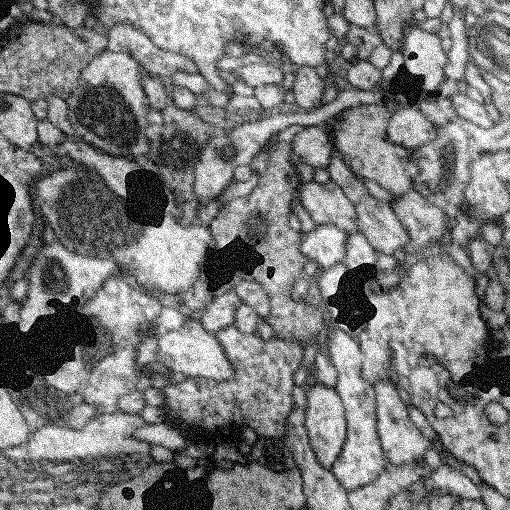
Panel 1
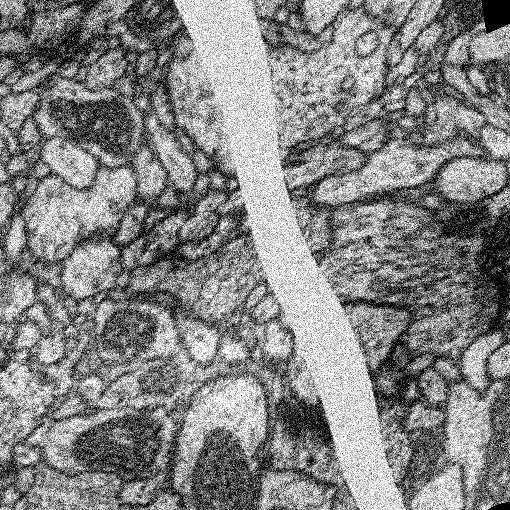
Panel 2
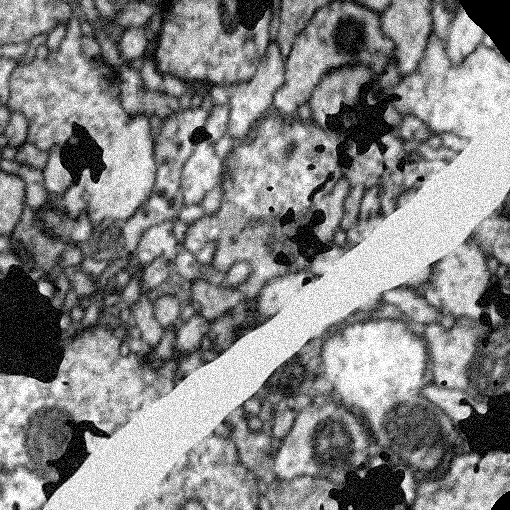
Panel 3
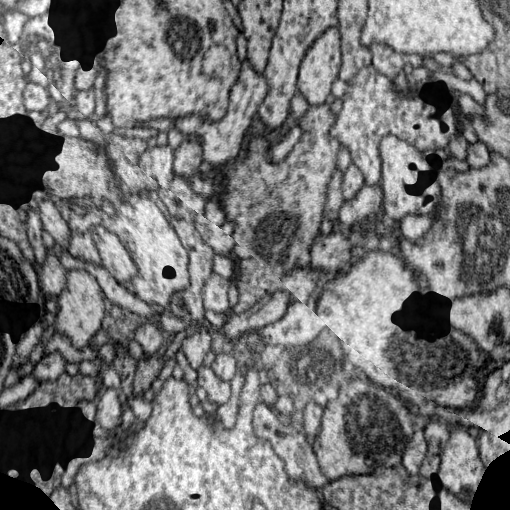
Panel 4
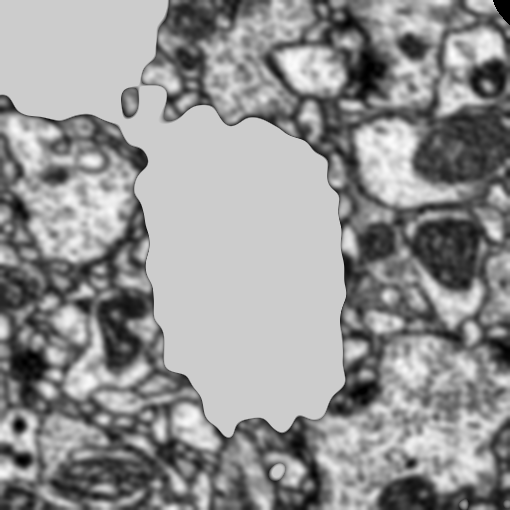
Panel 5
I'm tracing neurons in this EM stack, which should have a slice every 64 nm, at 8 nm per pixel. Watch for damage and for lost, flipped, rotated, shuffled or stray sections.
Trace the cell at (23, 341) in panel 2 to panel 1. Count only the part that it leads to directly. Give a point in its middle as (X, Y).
(271, 96)

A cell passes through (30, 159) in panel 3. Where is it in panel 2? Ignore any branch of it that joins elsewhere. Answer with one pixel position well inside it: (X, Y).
(28, 137)

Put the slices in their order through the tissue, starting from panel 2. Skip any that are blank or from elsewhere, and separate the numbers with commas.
2, 5, 1, 4, 3

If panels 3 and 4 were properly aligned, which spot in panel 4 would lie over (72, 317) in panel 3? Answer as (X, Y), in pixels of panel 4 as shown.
(138, 406)

